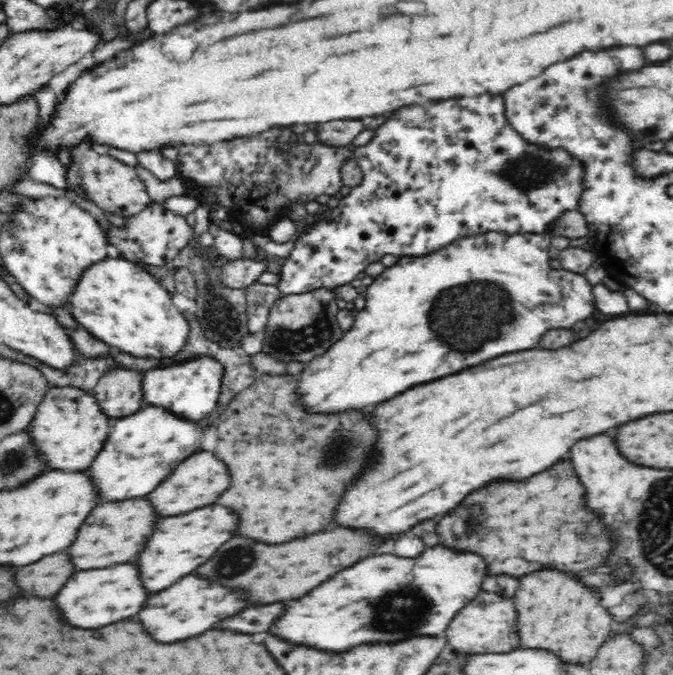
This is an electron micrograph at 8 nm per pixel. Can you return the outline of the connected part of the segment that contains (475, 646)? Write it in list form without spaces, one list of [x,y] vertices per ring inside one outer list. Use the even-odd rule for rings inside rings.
[[[480,592],[454,616],[446,628],[446,638],[450,648],[458,652],[510,652],[518,648],[518,640],[514,640],[514,602],[494,592]]]

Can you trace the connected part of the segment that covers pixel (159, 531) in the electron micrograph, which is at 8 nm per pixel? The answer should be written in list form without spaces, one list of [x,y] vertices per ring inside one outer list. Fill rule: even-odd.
[[[220,504],[198,508],[180,516],[160,518],[146,542],[146,548],[136,560],[142,586],[148,592],[156,592],[166,588],[166,584],[174,584],[178,576],[192,574],[192,570],[198,568],[202,560],[208,560],[230,536],[234,536],[234,514]]]

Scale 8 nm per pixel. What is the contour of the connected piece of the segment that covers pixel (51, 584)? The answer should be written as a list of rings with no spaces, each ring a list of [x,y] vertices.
[[[52,554],[34,564],[26,564],[20,570],[14,570],[11,578],[14,584],[18,584],[18,592],[50,598],[58,592],[58,588],[62,588],[62,584],[66,584],[72,572],[74,568],[70,560],[66,560],[66,554]]]

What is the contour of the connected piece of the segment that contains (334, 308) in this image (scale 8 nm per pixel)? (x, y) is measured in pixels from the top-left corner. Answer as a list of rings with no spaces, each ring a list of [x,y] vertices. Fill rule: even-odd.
[[[326,288],[280,297],[269,310],[268,322],[261,334],[263,352],[285,363],[307,362],[326,352],[326,348],[343,334],[336,322],[339,308],[335,299],[336,296]]]

